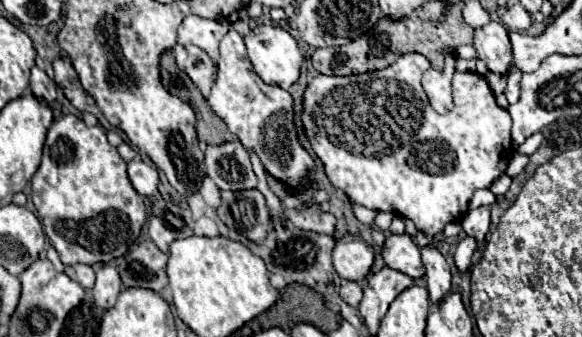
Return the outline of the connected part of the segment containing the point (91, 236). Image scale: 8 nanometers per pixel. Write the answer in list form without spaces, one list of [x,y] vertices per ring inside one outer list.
[[[72,114],[48,128],[42,164],[32,176],[32,202],[64,266],[92,266],[124,256],[146,222],[144,198],[130,184],[126,162],[108,144],[106,132],[86,126]]]

